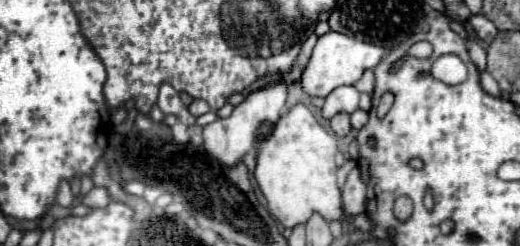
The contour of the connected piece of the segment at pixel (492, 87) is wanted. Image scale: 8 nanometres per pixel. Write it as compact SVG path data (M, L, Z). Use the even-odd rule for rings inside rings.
M487 71L481 73L481 85L483 85L483 89L485 89L489 95L493 95L493 97L499 97L499 95L501 95L501 89L499 89L497 81L495 81L495 79L491 77L491 73L487 73Z

